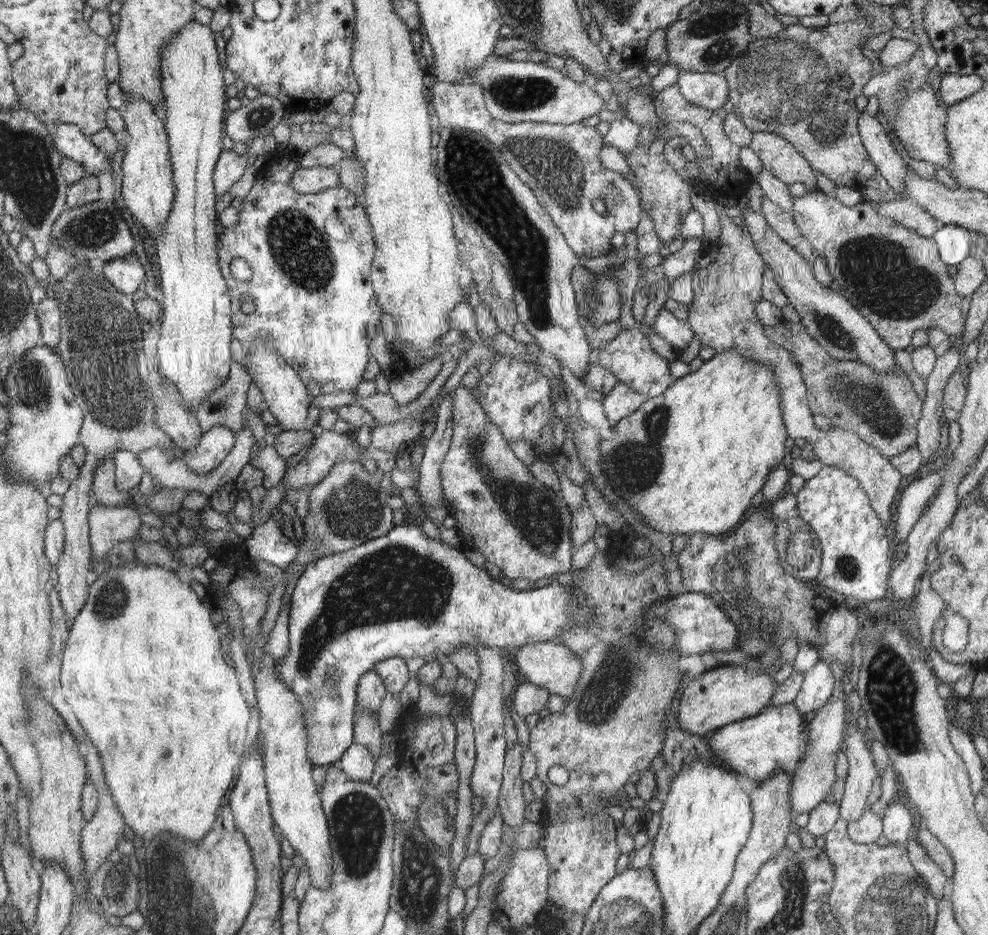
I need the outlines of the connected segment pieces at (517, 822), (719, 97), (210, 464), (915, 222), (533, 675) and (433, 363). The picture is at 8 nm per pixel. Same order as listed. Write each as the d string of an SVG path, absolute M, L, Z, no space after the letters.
M516 742L514 746L507 748L503 766L503 781L499 793L498 806L506 826L520 826L526 822L526 801L523 798L523 784L521 766L523 756L523 744Z
M680 71L676 84L692 104L712 111L722 108L730 97L730 85L724 74Z
M212 426L192 450L183 454L183 463L194 474L205 475L222 463L234 448L235 432L226 426Z
M896 199L876 204L879 204L881 216L904 225L922 237L933 239L934 234L939 230L937 221L914 200Z
M556 641L532 643L514 650L509 655L524 681L544 688L550 695L560 696L566 701L574 696L582 677L582 662L575 652L567 648L567 645Z
M436 356L430 362L392 378L389 393L394 398L394 402L398 406L406 406L414 402L426 390L432 379L440 373L442 365L444 365L443 356Z

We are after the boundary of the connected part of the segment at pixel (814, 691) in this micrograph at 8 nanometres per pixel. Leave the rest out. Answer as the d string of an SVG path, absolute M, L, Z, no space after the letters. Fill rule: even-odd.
M819 661L812 670L805 672L800 693L793 704L803 715L820 711L832 696L835 682L829 664Z

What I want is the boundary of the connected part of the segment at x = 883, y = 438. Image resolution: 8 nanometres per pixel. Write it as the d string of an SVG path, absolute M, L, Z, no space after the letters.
M782 322L774 327L764 327L764 332L780 347L788 349L794 361L802 369L803 380L807 385L808 404L814 414L824 414L830 418L831 426L844 428L856 433L863 441L875 446L884 457L890 459L909 450L917 442L917 422L921 417L923 400L918 397L908 375L896 364L890 372L876 372L864 362L832 358L826 349L806 330L801 323Z

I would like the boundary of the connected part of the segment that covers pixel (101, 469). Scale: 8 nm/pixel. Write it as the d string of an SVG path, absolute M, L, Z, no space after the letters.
M110 456L95 468L94 500L96 500L96 504L120 507L130 501L128 494L116 487L115 478L115 466Z

